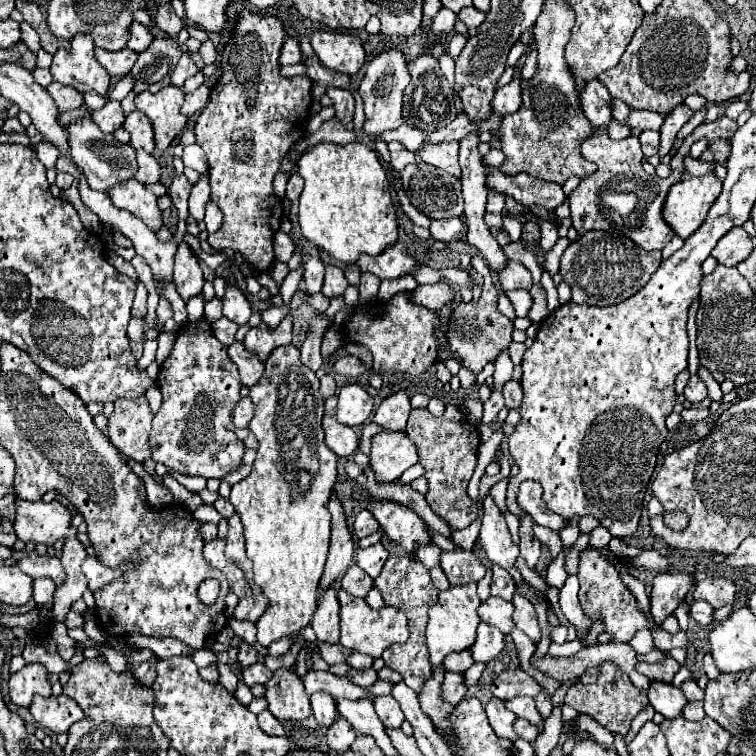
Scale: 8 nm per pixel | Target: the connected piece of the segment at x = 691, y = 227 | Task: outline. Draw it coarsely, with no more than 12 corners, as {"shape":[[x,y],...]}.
{"shape":[[668,191],[664,221],[682,239],[704,223],[706,203]]}

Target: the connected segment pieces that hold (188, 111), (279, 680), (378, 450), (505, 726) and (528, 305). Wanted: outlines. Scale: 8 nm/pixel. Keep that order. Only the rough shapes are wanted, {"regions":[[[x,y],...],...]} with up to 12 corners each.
{"regions":[[[206,85],[184,97],[180,113],[196,117],[208,103]],[[294,667],[266,683],[268,711],[278,719],[312,713]],[[402,431],[372,437],[370,467],[380,483],[418,463]],[[492,697],[484,705],[498,737],[516,739],[516,715],[504,701]],[[508,291],[506,297],[516,317],[526,317],[532,309],[528,291]]]}

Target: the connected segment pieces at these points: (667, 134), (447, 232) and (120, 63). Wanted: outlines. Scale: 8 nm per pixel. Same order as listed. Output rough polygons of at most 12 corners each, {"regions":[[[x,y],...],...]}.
{"regions":[[[684,103],[666,115],[660,137],[660,157],[670,153],[676,133],[692,119]],[[460,217],[432,221],[434,239],[452,241],[464,229]],[[94,51],[98,63],[112,75],[130,73],[138,53],[122,51]]]}

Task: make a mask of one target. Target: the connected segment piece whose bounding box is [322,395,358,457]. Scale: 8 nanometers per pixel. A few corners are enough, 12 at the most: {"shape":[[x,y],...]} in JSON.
{"shape":[[336,401],[324,402],[322,427],[326,445],[338,457],[352,457],[358,449],[354,429],[336,421]]}

